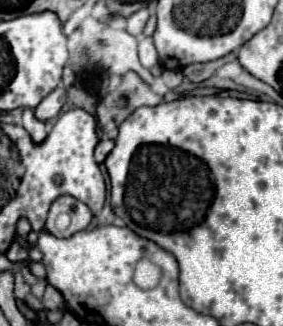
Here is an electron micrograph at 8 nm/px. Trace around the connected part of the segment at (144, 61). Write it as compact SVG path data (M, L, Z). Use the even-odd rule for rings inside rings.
M141 37L139 41L139 59L141 59L141 65L145 69L151 69L153 65L157 65L157 49L153 45L153 39L151 37Z

